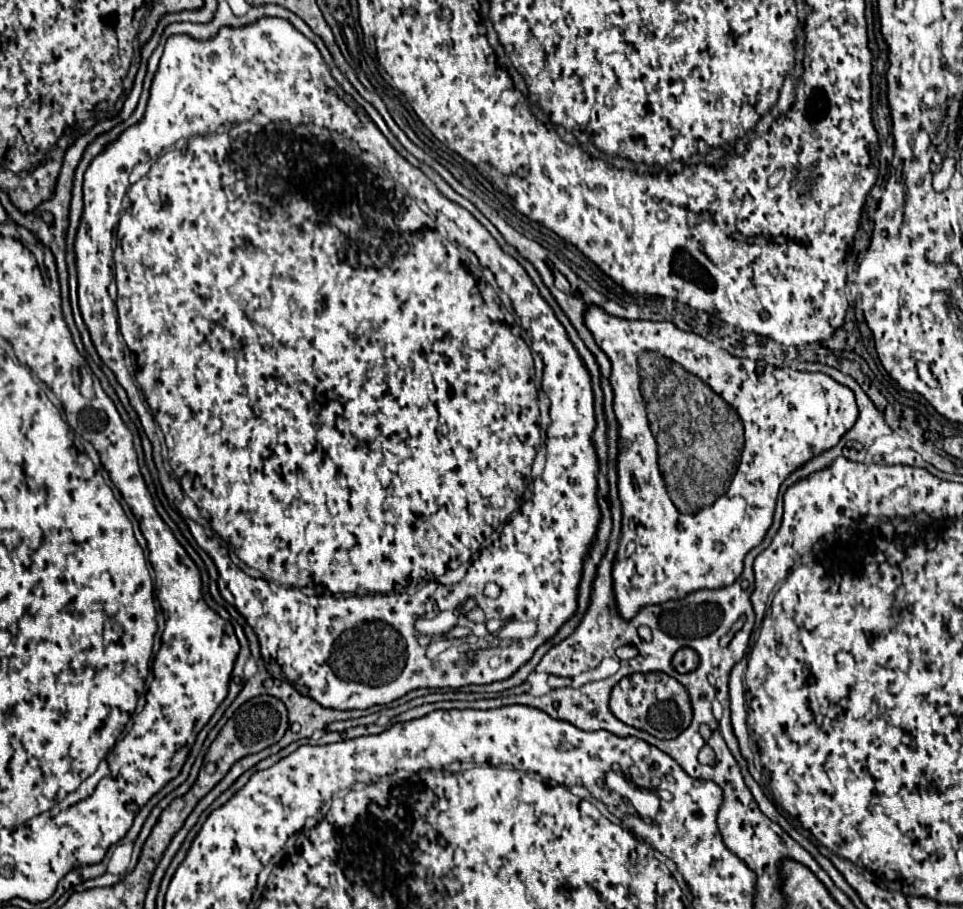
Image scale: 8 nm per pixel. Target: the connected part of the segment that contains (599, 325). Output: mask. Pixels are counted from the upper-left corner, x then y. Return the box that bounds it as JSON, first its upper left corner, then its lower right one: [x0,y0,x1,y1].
[584,306,858,620]

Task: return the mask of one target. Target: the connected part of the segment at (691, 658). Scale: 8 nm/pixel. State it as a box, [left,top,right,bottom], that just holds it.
[672,648,698,674]

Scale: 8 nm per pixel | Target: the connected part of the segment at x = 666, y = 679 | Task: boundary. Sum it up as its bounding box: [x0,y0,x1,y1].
[610,672,692,738]

